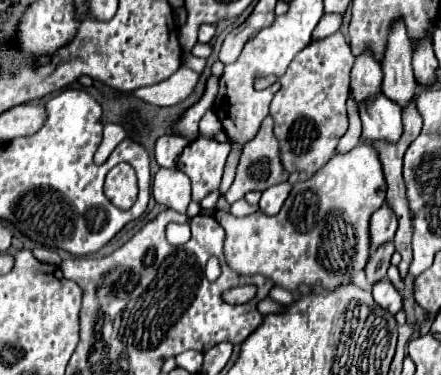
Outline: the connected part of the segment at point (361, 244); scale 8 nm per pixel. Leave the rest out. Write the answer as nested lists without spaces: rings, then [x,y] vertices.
[[[359,140],[353,150],[345,154],[333,154],[329,162],[321,170],[317,170],[307,182],[295,184],[277,216],[265,216],[261,212],[255,212],[245,218],[237,218],[229,212],[217,212],[215,218],[225,228],[225,262],[233,272],[241,276],[261,274],[291,292],[295,292],[301,284],[313,286],[317,282],[325,290],[333,290],[343,282],[351,282],[353,270],[365,268],[365,262],[369,258],[369,218],[375,210],[383,206],[383,202],[385,178],[381,172],[381,162],[377,160],[377,150],[373,148],[373,144],[365,144],[365,140]]]

